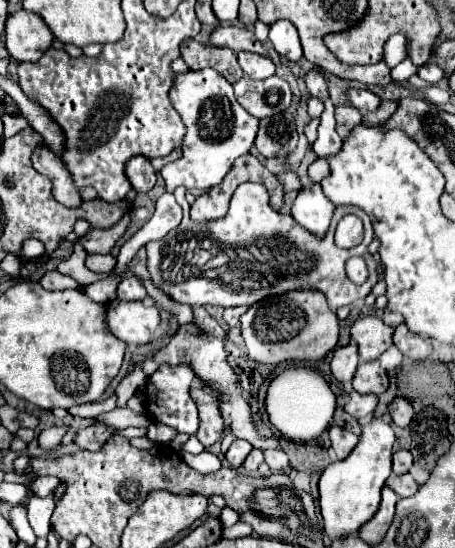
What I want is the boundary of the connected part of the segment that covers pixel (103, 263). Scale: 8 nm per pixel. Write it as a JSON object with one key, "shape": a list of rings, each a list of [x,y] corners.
{"shape":[[[105,254],[105,256],[87,256],[85,260],[85,266],[93,272],[109,272],[113,266],[115,266],[115,256],[111,254]]]}

